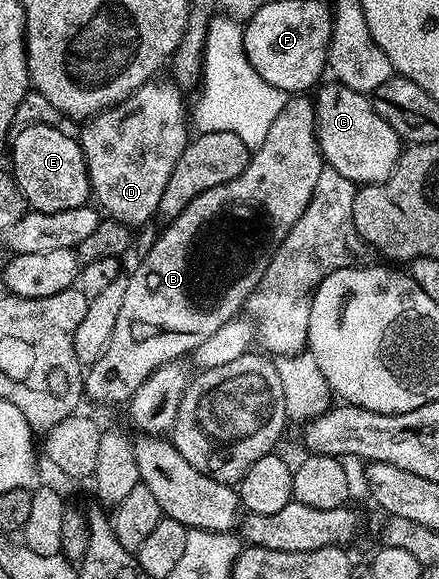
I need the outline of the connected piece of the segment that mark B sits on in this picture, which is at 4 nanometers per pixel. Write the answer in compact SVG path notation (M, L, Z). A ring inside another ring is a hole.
M292 95L288 99L287 105L281 110L281 114L277 114L273 126L269 126L269 134L265 134L265 142L261 142L261 146L252 151L249 166L245 166L242 174L221 186L213 186L213 190L205 190L205 194L193 198L193 202L189 202L189 206L185 206L185 210L181 210L179 217L162 229L163 233L156 238L155 245L147 252L147 257L132 270L131 277L126 277L125 294L121 298L121 311L117 314L117 326L113 326L113 338L109 338L109 346L105 346L101 358L97 358L97 362L93 362L86 369L83 377L83 390L86 399L96 400L99 404L126 405L130 401L131 395L141 386L141 382L145 382L145 378L155 372L155 369L160 368L162 364L178 361L183 358L179 356L185 355L186 352L187 355L194 353L195 348L201 346L201 342L205 342L205 338L209 338L209 334L217 334L217 330L221 330L221 326L225 326L225 322L236 319L244 309L251 291L261 282L261 278L271 261L271 256L278 248L279 243L289 234L289 230L293 230L293 226L297 222L297 218L301 218L305 206L309 206L309 198L313 198L313 186L317 186L317 178L321 178L323 167L325 167L325 161L319 152L319 140L315 136L314 103L306 95Z

